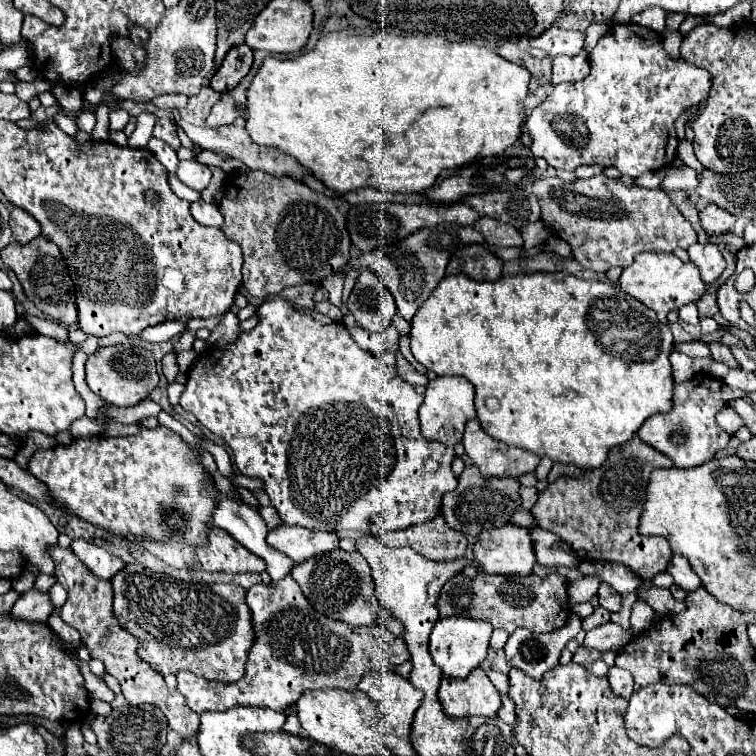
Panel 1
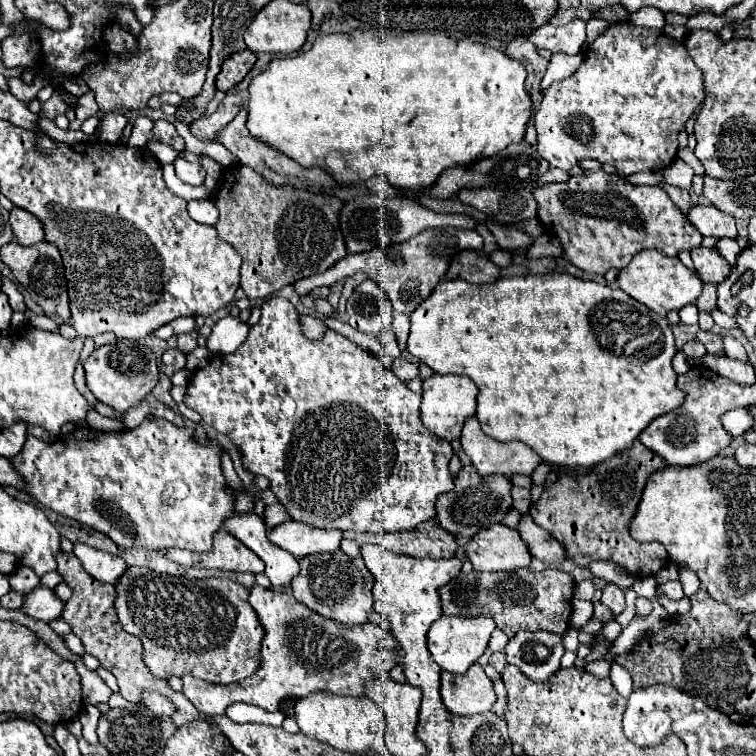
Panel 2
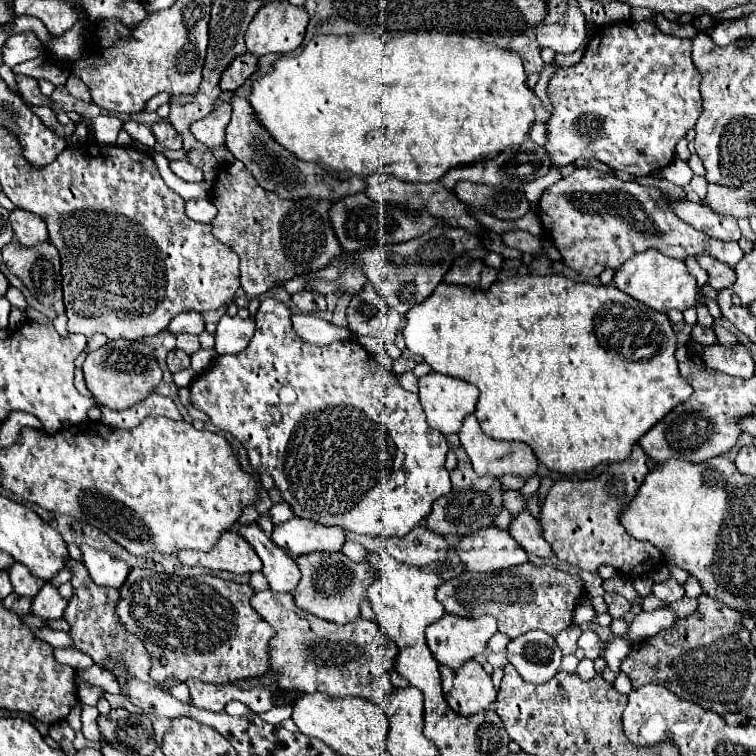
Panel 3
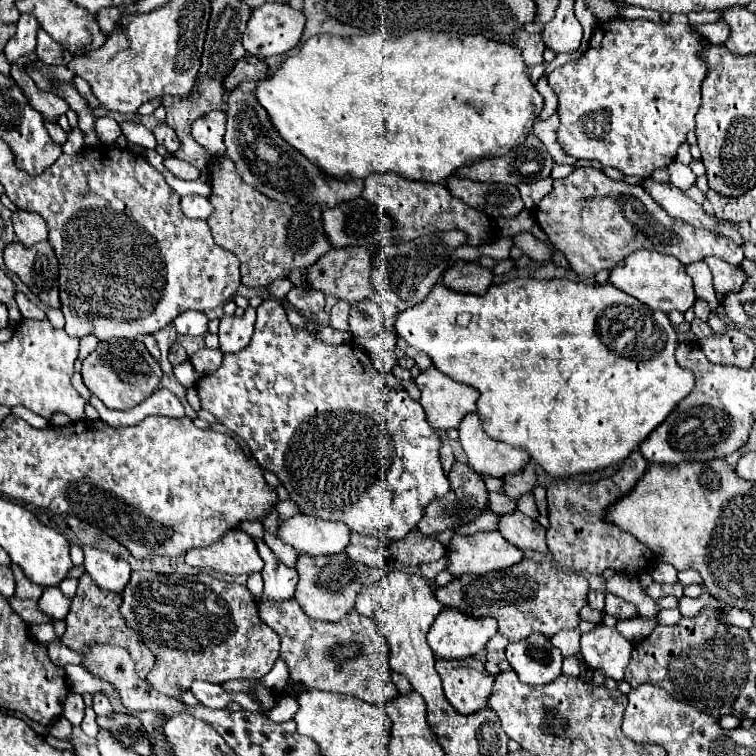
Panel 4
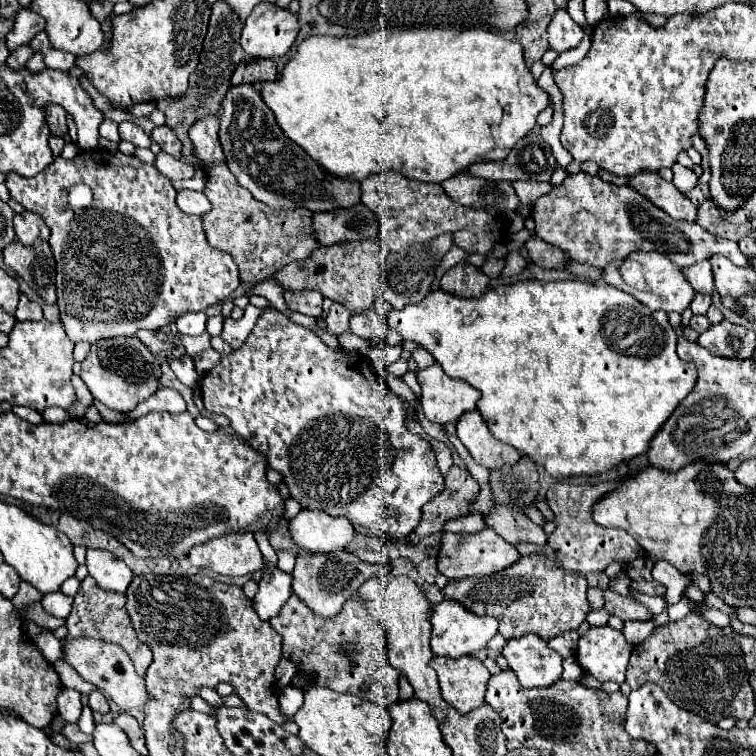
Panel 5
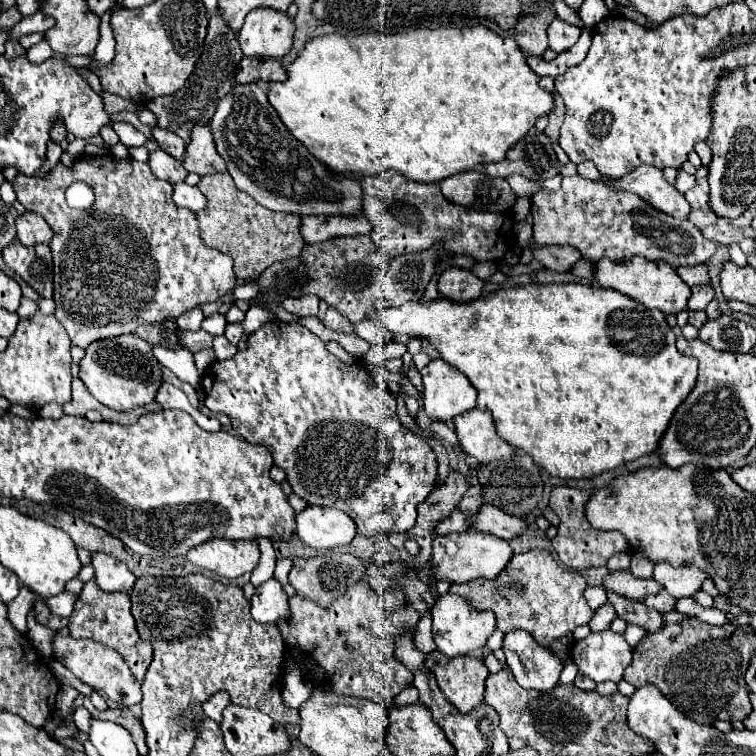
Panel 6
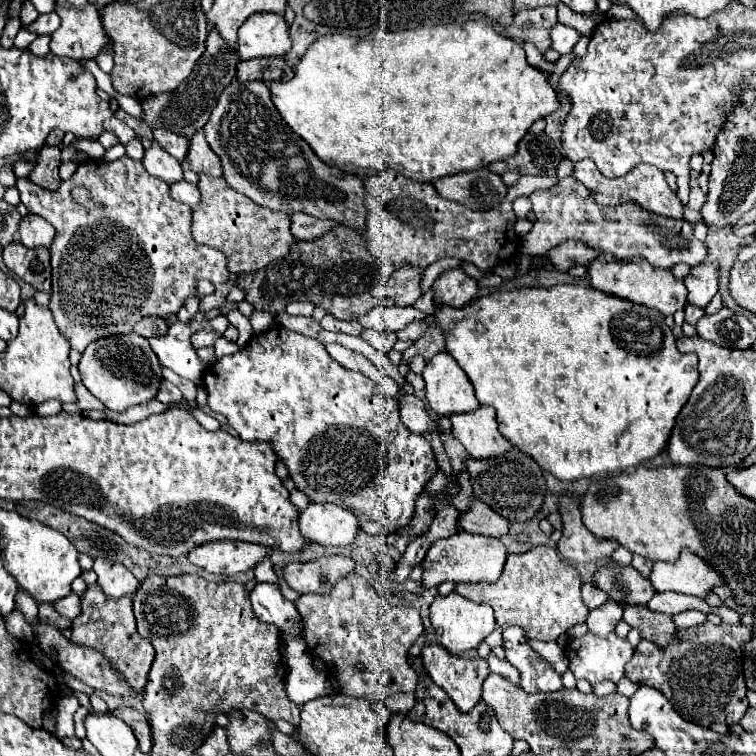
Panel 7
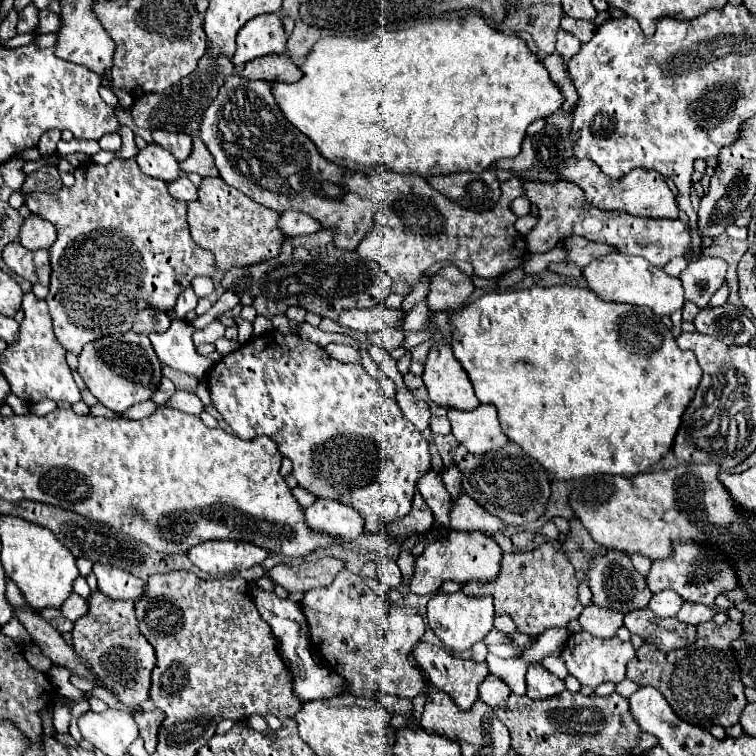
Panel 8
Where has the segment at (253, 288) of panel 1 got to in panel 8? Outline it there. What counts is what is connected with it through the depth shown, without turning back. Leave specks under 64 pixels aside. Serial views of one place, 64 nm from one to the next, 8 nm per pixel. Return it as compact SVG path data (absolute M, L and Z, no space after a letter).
M202 178L198 188L198 200L188 204L188 224L192 240L214 252L216 266L220 270L234 266L252 266L264 260L272 260L280 254L286 234L278 226L280 214L256 204L240 190L224 184L220 178Z

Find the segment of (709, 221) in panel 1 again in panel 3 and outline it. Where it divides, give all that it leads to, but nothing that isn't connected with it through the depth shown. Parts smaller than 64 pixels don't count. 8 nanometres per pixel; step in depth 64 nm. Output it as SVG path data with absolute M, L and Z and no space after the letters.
M668 198L668 202L680 220L702 230L706 236L720 238L720 240L740 240L740 230L732 216L720 216L718 212L712 212L704 204L694 204L694 202L686 202L686 200L672 202Z

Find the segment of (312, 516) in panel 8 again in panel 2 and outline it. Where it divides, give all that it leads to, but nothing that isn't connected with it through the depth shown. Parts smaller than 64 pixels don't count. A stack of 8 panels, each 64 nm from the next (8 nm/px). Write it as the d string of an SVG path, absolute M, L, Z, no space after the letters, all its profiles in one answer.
M288 520L272 530L268 530L268 540L286 552L290 552L296 560L316 554L316 552L336 552L342 540L340 530L320 530L302 522Z

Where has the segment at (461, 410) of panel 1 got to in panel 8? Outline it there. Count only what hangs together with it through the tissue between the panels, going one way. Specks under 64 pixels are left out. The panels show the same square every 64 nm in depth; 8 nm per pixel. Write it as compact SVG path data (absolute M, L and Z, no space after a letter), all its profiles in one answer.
M450 344L434 346L428 354L422 380L428 388L428 396L440 408L472 410L480 402L474 396L470 378L460 362L454 358Z

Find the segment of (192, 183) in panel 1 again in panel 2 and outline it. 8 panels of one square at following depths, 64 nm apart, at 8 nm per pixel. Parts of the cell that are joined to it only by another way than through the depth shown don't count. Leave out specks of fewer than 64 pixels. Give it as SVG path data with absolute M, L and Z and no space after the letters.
M176 158L174 160L174 168L178 172L178 178L186 184L192 184L192 186L202 186L204 184L204 168L200 168L198 162L188 162L184 158Z

